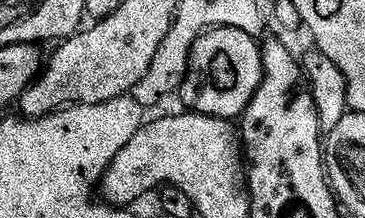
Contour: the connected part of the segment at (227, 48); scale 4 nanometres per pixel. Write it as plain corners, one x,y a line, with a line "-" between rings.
238,28
208,30
192,49
188,75
179,87
189,111
211,118
236,120
252,103
264,79
262,46
253,35

